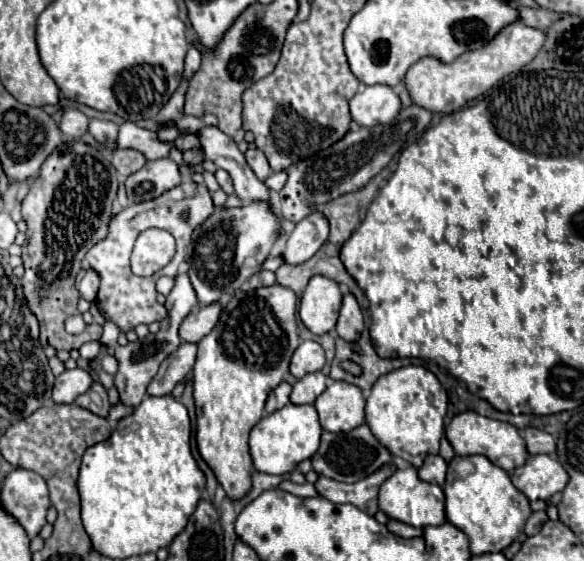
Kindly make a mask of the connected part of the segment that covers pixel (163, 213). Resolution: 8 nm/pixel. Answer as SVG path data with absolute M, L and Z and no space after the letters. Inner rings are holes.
M185 180L179 186L175 186L173 190L167 190L165 194L161 194L159 198L155 198L151 202L127 206L111 220L107 238L101 240L99 244L95 244L87 252L87 262L99 274L99 280L101 280L99 294L97 294L97 306L105 312L107 320L111 320L119 326L121 332L129 332L139 324L161 322L167 316L165 306L157 302L155 282L161 276L177 276L179 264L185 260L185 248L191 242L193 230L197 226L201 226L211 216L211 212L213 212L213 202L211 202L209 190L203 184ZM147 228L163 228L163 230L171 232L173 238L177 240L177 252L175 252L175 258L165 268L161 268L157 274L153 274L149 278L141 278L131 272L129 256L131 256L135 238L139 236L139 232L143 232Z

